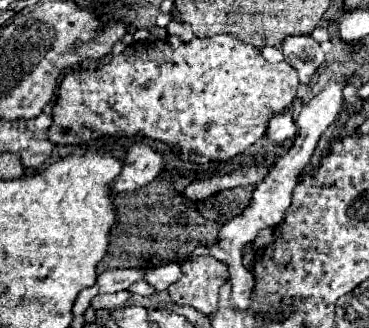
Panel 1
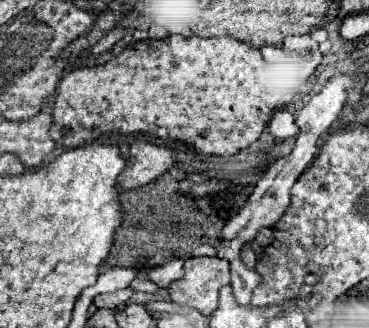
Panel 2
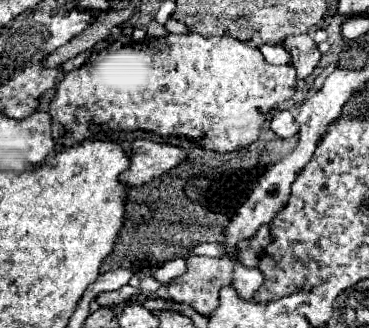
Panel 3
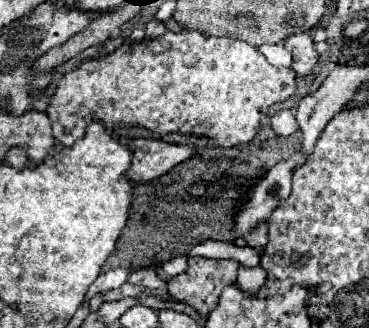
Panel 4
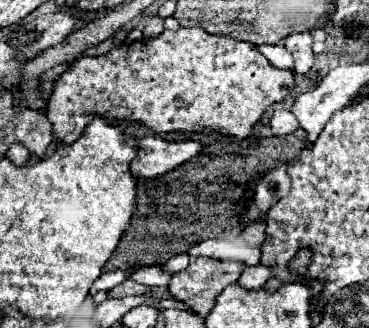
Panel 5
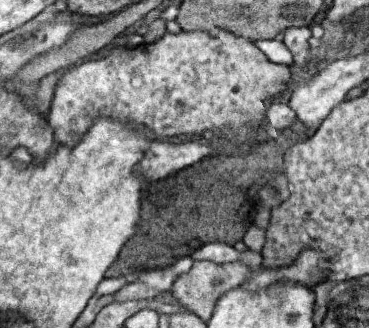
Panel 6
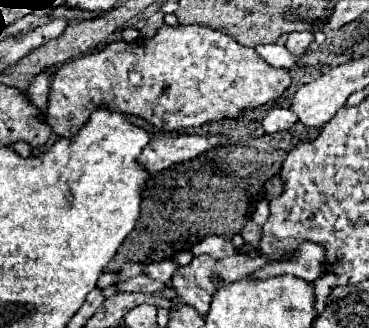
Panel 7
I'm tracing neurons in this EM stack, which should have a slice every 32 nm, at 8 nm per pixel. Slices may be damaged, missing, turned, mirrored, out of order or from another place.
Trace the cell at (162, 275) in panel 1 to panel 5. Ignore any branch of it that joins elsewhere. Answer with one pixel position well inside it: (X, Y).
(180, 263)

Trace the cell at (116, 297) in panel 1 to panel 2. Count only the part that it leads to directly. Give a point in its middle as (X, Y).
(114, 300)

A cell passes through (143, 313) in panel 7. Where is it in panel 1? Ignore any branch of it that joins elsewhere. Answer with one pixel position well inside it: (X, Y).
(134, 320)

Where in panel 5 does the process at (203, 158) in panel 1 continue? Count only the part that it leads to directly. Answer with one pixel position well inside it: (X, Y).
(185, 80)

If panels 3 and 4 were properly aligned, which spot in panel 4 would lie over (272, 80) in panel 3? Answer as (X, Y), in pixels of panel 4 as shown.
(272, 80)

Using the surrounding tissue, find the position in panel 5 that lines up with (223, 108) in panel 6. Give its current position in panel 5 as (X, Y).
(221, 103)

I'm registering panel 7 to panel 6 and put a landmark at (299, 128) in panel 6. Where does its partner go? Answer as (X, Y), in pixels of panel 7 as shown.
(301, 133)

